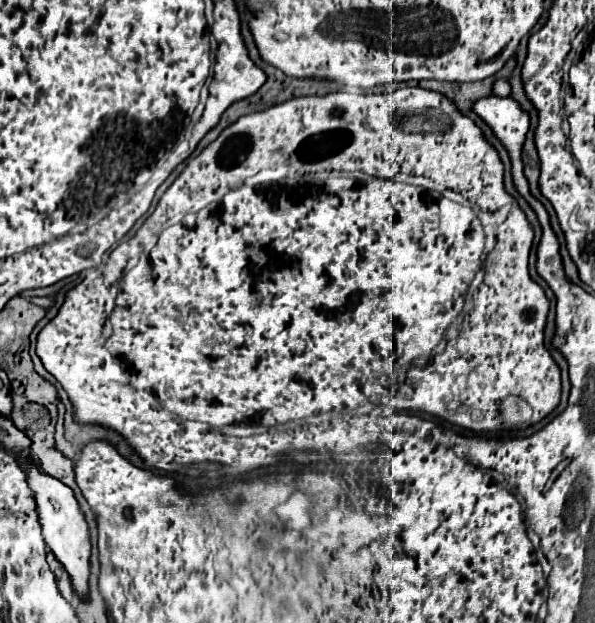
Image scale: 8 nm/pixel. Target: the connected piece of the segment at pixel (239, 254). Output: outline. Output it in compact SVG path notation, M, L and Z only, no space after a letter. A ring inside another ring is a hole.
M400 82L400 83L389 83L389 84L382 84L382 85L377 85L377 86L374 86L374 87L366 87L366 89L362 89L362 87L353 87L353 88L351 88L351 87L348 87L348 85L344 85L344 83L340 83L340 85L342 85L342 89L340 89L340 91L332 91L332 93L326 93L326 95L324 95L324 97L298 97L298 99L290 99L290 101L286 101L286 103L280 103L280 105L274 105L274 107L270 107L270 109L264 109L264 111L258 111L258 113L250 113L250 115L244 115L244 117L240 117L240 119L238 119L238 121L236 121L236 123L232 123L232 125L230 125L230 127L226 127L226 129L224 129L224 131L222 131L222 133L220 133L220 137L218 137L218 139L216 139L216 141L214 141L214 143L210 143L210 145L208 145L208 147L206 147L206 149L204 149L204 151L202 151L202 153L200 153L200 155L198 155L198 157L200 157L200 159L198 159L198 163L194 163L194 159L192 159L192 161L190 161L190 163L188 163L188 165L186 165L186 169L184 169L184 171L182 171L182 175L180 175L180 177L178 177L178 179L176 179L176 181L174 181L174 183L172 183L172 185L170 185L170 189L168 189L168 191L166 191L166 193L164 193L164 195L162 195L162 199L160 199L160 203L158 203L158 207L156 207L156 209L154 209L154 212L153 212L153 213L152 213L152 215L150 215L150 216L149 216L149 217L148 217L148 218L147 218L147 219L146 219L146 220L145 220L145 222L144 222L144 223L143 223L143 225L142 225L142 226L141 226L141 228L140 228L140 229L139 229L139 230L138 230L138 231L137 231L137 233L136 233L136 234L135 234L135 235L133 235L133 236L132 236L132 237L131 237L131 238L130 238L130 239L128 239L128 241L127 241L127 242L125 242L125 243L124 243L124 244L123 244L123 245L121 245L121 243L120 243L120 244L119 244L119 245L118 245L118 246L117 246L117 247L116 247L116 248L115 248L115 249L114 249L114 250L113 250L113 251L112 251L112 252L111 252L111 254L110 254L110 255L109 255L109 257L108 257L108 259L107 259L107 261L104 261L104 263L102 263L102 267L100 267L100 271L98 271L98 269L92 269L92 271L90 271L90 273L88 273L88 275L86 275L86 279L84 279L84 281L82 281L82 283L80 283L80 285L76 285L76 287L74 287L74 289L70 289L70 291L68 291L68 293L66 293L66 301L64 301L64 305L62 305L62 307L60 307L60 311L58 311L58 315L56 315L56 317L54 317L54 319L52 319L52 321L50 321L50 323L48 323L48 325L46 325L46 327L44 327L44 329L42 329L42 331L40 331L40 335L38 335L38 345L36 345L36 353L38 353L38 357L40 357L40 359L42 359L42 363L44 363L44 369L46 369L46 371L48 371L48 373L50 373L50 375L54 375L54 377L56 377L56 381L58 381L58 383L60 383L60 385L62 385L62 389L64 389L64 391L66 391L66 393L68 393L68 397L70 397L70 399L72 399L72 405L74 405L74 413L76 413L76 421L80 421L80 423L102 423L102 425L106 425L106 427L112 427L112 429L116 429L116 431L118 431L118 433L120 433L120 435L122 435L122 437L126 437L126 439L128 439L128 441L130 441L130 445L132 445L132 447L134 447L134 449L136 449L136 451L138 451L138 453L140 453L140 457L142 457L142 459L144 459L144 463L146 463L146 465L150 465L150 467L156 467L156 469L162 469L162 471L168 471L168 473L180 473L180 475L192 475L192 477L206 477L206 479L216 479L216 477L220 477L220 475L230 475L230 477L238 477L238 475L244 475L244 473L248 473L248 471L252 471L252 469L256 469L256 467L268 467L268 465L276 465L276 463L278 463L278 461L280 461L280 459L294 459L294 461L300 461L300 463L320 463L320 461L326 461L326 459L330 459L330 460L332 460L332 461L333 461L333 462L335 462L335 463L343 463L343 464L346 464L346 465L354 465L354 466L355 466L355 467L357 467L357 466L358 466L358 465L362 465L362 464L366 464L366 465L367 465L367 467L368 467L368 466L369 466L369 467L368 467L368 472L370 472L370 473L371 473L371 476L372 476L372 483L374 483L374 484L375 484L375 485L380 485L380 475L388 475L388 473L390 473L390 454L388 454L388 453L390 453L390 451L388 451L388 449L390 449L390 439L388 439L388 437L386 437L386 439L380 439L380 438L381 438L381 434L382 434L382 433L381 433L381 431L385 431L385 430L403 430L403 431L404 431L404 430L408 430L408 431L407 431L407 432L408 432L408 433L418 433L418 429L416 429L416 427L418 427L418 425L416 425L416 417L417 417L417 416L411 416L411 415L409 415L409 414L406 414L406 413L399 413L399 412L393 412L393 410L391 410L391 411L389 411L389 412L392 412L392 414L390 414L390 415L388 415L388 416L387 416L387 415L386 415L386 416L385 416L385 415L384 415L384 412L383 412L383 414L382 414L382 411L381 411L381 410L382 410L382 407L391 407L391 406L387 406L387 405L383 405L383 404L382 404L382 399L386 399L386 393L388 393L388 389L390 389L390 387L392 387L392 397L390 397L390 395L388 395L388 399L390 399L390 403L388 403L388 405L392 405L392 407L393 407L393 408L394 408L394 409L395 409L395 410L396 410L396 411L408 411L408 412L414 412L414 411L415 411L415 412L423 412L423 413L425 413L425 414L429 414L429 415L431 415L431 416L433 416L433 417L439 417L439 416L440 416L440 417L445 417L445 419L446 419L446 413L452 413L452 415L454 415L454 417L456 417L456 419L452 419L452 423L458 423L458 425L464 425L464 427L468 427L468 429L472 429L472 431L478 431L478 419L484 419L484 413L492 413L492 397L498 397L498 401L500 401L500 399L502 399L502 397L508 397L508 395L514 395L514 397L524 397L524 399L526 399L526 401L528 401L528 405L530 405L530 407L532 407L532 411L534 411L534 413L532 413L532 419L534 419L534 421L540 421L540 419L544 419L544 417L546 417L546 415L548 415L548 413L550 413L550 411L552 411L552 409L554 409L554 407L556 407L556 405L558 405L558 401L560 401L560 369L558 369L558 365L556 365L556 363L554 363L554 359L552 359L552 357L550 357L550 353L548 353L548 349L546 349L546 347L544 347L544 335L542 335L542 329L544 329L544 323L546 323L546 315L548 315L548 307L550 307L550 303L548 303L548 299L546 299L546 295L544 295L544 291L542 291L542 287L540 287L540 285L536 285L536 283L534 283L534 281L532 281L532 279L530 279L530 275L528 275L528 255L530 255L530 247L532 247L532 237L534 237L534 231L532 231L532 229L530 229L530 227L528 227L528 223L526 223L526 219L524 219L524 217L526 217L526 215L524 215L524 213L522 213L522 209L520 209L520 207L518 207L518 203L516 203L516 201L514 201L514 197L510 197L510 195L508 195L508 193L506 193L506 191L504 191L504 183L502 183L502 177L504 177L504 167L502 167L502 161L500 161L500 157L498 157L498 153L496 153L496 151L494 151L494 149L492 149L492 147L490 147L490 145L488 145L488 143L486 143L486 139L484 139L484 135L482 135L482 131L480 131L480 129L478 129L478 127L476 127L476 123L474 123L474 121L472 121L472 119L470 119L470 117L466 117L466 115L462 115L462 113L460 113L460 111L458 111L458 109L456 109L456 105L454 105L454 103L450 103L450 99L446 99L446 97L444 97L444 95L440 95L440 93L434 93L434 91L426 91L426 89L416 89L416 87L409 87L409 86L407 86L407 85L405 85L405 82ZM446 189L452 189L452 191L456 191L456 193L460 193L460 195L462 195L462 197L466 197L466 199L468 199L468 201L470 201L470 203L472 203L472 205L474 205L474 207L476 207L476 209L477 209L477 211L478 211L478 217L476 217L476 213L474 213L474 209L472 209L472 207L462 207L462 205L458 205L458 203L454 203L454 201L450 201L450 199L444 199L444 198L445 198L445 197L446 197ZM148 251L150 251L150 253L146 253L146 255L142 255L142 257L140 257L140 263L138 263L138 265L136 265L136 267L134 267L134 269L131 269L131 270L129 270L129 271L128 271L128 272L126 272L126 273L124 273L124 274L123 274L123 276L122 276L122 271L123 271L123 272L124 272L124 270L125 270L125 268L126 268L126 266L127 266L127 265L128 265L128 263L130 263L130 262L133 262L133 258L132 258L132 259L130 259L130 256L131 256L131 255L141 255L141 254L143 254L143 253L145 253L145 252L148 252ZM480 263L482 263L482 269L484 269L484 283L482 283L482 285L480 285L480 287L478 287L478 291L476 291L476 293L474 293L474 307L472 307L472 309L470 309L470 313L468 313L468 317L466 317L466 319L464 319L464 323L462 323L462 331L460 331L460 335L458 335L458 337L456 337L456 339L452 339L452 341L448 341L448 345L446 345L446 349L444 349L444 353L440 353L440 355L436 355L436 356L434 356L434 357L433 357L433 356L432 356L432 354L433 354L433 352L434 352L434 350L435 350L435 351L436 351L436 345L438 345L438 343L440 343L440 339L442 339L442 333L444 333L444 331L446 331L446 327L448 327L448 325L450 325L450 323L452 323L452 319L456 319L456 317L458 317L458 313L460 313L460 311L462 311L462 305L464 305L464 295L466 295L466 291L468 291L468 285L470 285L470 281L472 281L472 279L474 279L474 275L476 275L476 273L478 273L478 269L480 269ZM119 280L120 280L120 293L118 293L118 292L110 292L110 287L112 287L112 285L115 285L115 284L116 284L116 283L117 283L117 282L118 282L118 281L119 281ZM117 293L118 293L118 299L116 299L116 309L114 309L114 313L112 313L112 317L110 317L110 321L112 321L112 325L114 325L114 335L112 335L112 334L113 334L113 331L102 331L102 327L104 327L104 321L106 321L106 317L108 317L108 315L106 315L106 311L104 311L104 305L106 305L106 297L108 297L108 295L116 295L116 296L117 296ZM114 359L116 359L116 361L120 361L120 365L122 365L122 367L124 367L124 369L126 369L126 371L124 371L124 373L128 373L128 377L130 377L130 381L128 381L128 379L126 379L126 375L124 375L124 373L122 373L122 369L120 369L120 367L118 367L118 365L116 365L116 363L114 363ZM402 381L404 381L404 382L405 382L405 383L407 383L407 384L409 384L409 385L410 385L410 386L411 386L411 387L412 387L412 389L413 389L413 394L412 394L412 396L411 396L411 398L410 398L410 399L404 399L404 398L403 398L403 397L404 397L404 395L401 395L401 393L400 393L400 383L402 383ZM184 385L186 385L186 397L188 397L188 399L184 399L184 395L182 395L182 399L176 399L176 391L178 391L178 393L184 393ZM370 403L374 403L374 408L373 408L373 410L372 410L372 411L371 411L371 412L370 412L370 413L368 413L368 409L369 409L369 407L370 407ZM202 423L208 423L208 427L214 427L214 431L222 431L222 429L224 429L224 427L228 427L228 425L238 425L238 423L244 423L244 425L262 425L262 427L264 427L264 429L266 429L266 431L258 431L258 433L254 433L254 435L246 435L246 437L236 437L236 435L224 435L224 433L214 433L214 431L204 431L204 429L202 429Z

